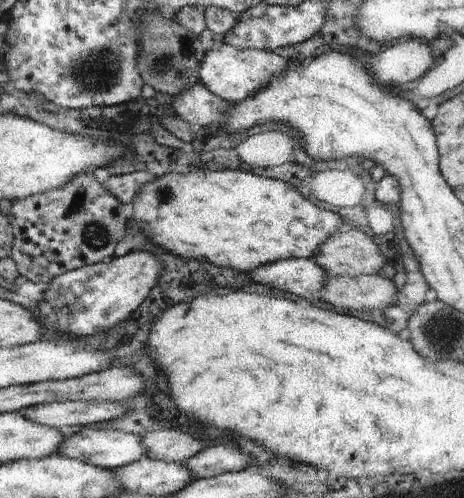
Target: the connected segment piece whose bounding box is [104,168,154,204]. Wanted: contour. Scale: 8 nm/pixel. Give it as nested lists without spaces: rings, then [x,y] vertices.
[[[145,168],[139,170],[123,171],[121,174],[105,174],[104,184],[120,202],[130,204],[140,192],[142,186],[154,179]]]

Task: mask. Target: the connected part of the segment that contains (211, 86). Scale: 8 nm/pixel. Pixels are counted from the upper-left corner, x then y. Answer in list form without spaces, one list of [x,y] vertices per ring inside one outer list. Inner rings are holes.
[[[218,42],[209,51],[205,51],[204,60],[199,65],[199,80],[210,92],[228,101],[231,105],[243,101],[246,96],[255,95],[271,82],[271,78],[282,75],[290,62],[274,51],[262,49],[237,49]]]

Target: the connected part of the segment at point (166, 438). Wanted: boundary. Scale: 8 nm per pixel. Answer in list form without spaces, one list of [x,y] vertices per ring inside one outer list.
[[[154,430],[141,437],[147,456],[152,460],[186,463],[204,450],[204,442],[180,430]]]

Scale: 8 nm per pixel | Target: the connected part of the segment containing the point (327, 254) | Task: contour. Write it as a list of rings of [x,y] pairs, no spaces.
[[[357,229],[337,232],[319,246],[314,260],[329,276],[376,275],[384,265],[380,247]]]

